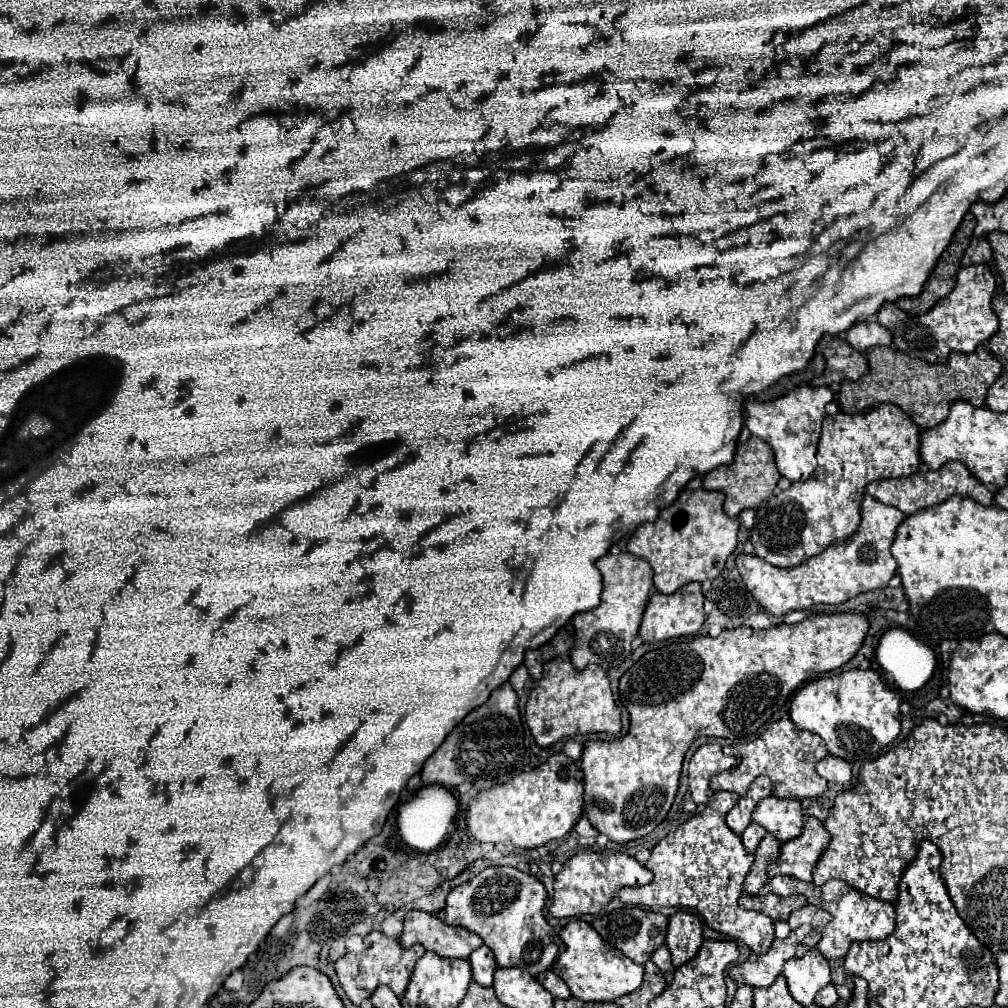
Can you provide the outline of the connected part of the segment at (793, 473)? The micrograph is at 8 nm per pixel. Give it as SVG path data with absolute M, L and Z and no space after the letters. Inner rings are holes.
M798 386L776 400L768 400L768 402L754 400L744 406L748 430L754 436L762 438L774 450L778 472L790 482L808 480L808 476L816 470L816 446L820 438L822 420L826 416L824 406L832 402L832 398L834 394L826 386L820 388Z

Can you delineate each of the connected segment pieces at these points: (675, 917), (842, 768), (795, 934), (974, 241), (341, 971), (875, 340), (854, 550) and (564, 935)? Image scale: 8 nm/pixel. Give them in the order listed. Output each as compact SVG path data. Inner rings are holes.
M680 910L668 918L666 946L672 952L674 966L682 966L690 958L694 958L702 940L702 922L696 914Z
M826 756L824 760L818 762L816 772L828 780L828 782L838 782L838 784L846 784L850 780L850 766L846 760L836 758L836 756Z
M808 924L800 926L798 930L792 930L788 934L788 938L784 940L774 940L770 950L762 956L752 956L750 960L746 960L744 964L740 966L734 966L730 968L728 976L738 982L738 984L748 984L752 988L758 988L758 986L770 986L778 974L782 972L784 968L784 962L790 960L796 952L796 946L804 940L806 934L810 934L812 928L808 928Z
M972 236L970 244L960 260L962 266L972 266L972 264L984 264L992 260L992 248L984 236Z
M378 930L370 932L364 938L364 946L368 946L364 954L346 954L334 964L334 968L338 972L338 980L340 980L346 996L352 1000L352 1004L360 1006L380 984L390 986L398 996L402 996L406 986L408 986L408 980L412 976L416 960L422 958L426 950L420 946L404 948L398 944L398 940L388 938L386 934L382 934Z
M860 322L846 332L846 342L858 352L864 352L870 346L888 346L890 340L890 332L878 322Z
M864 494L860 516L862 520L858 532L842 542L834 542L832 550L824 550L822 554L812 556L808 562L802 562L794 568L776 568L756 554L738 554L736 568L748 592L766 612L782 616L792 610L810 608L812 604L842 604L862 592L886 586L896 572L890 544L898 524L904 520L904 514L894 506L886 506Z
M574 920L566 924L560 932L560 938L566 944L566 950L558 956L552 970L568 984L574 998L584 1002L610 1002L618 996L630 994L642 984L644 968L636 966L618 948L612 948L608 942L604 942L588 922Z

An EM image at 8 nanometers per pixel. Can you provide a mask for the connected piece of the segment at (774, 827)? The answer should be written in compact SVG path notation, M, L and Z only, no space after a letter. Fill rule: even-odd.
M768 796L758 802L752 820L764 826L778 840L788 842L800 836L804 826L804 814L798 798L776 798Z

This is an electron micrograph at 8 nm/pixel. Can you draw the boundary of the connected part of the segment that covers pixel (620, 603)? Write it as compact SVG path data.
M622 552L618 556L606 554L596 562L604 592L598 608L580 612L572 618L574 622L574 646L570 650L570 662L576 670L584 670L588 664L598 664L604 670L620 666L630 656L630 644L638 634L642 612L648 604L652 590L652 568L646 560Z

